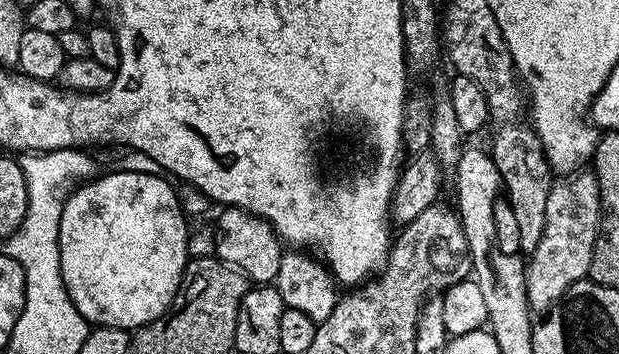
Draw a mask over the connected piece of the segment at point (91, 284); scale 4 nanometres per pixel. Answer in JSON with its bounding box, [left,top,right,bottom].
[59,171,191,330]

